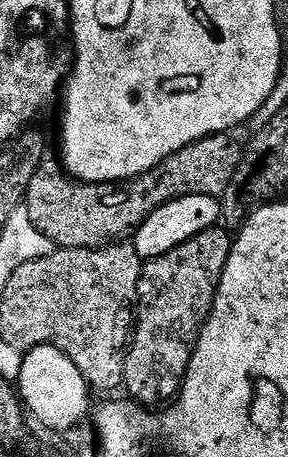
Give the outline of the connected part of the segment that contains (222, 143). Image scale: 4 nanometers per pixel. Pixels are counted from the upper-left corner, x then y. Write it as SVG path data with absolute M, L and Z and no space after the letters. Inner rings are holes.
M228 134L208 136L178 150L156 168L118 184L83 184L74 180L55 159L45 159L28 187L30 222L62 248L106 248L129 238L162 206L191 196L223 197L244 159L244 148Z

